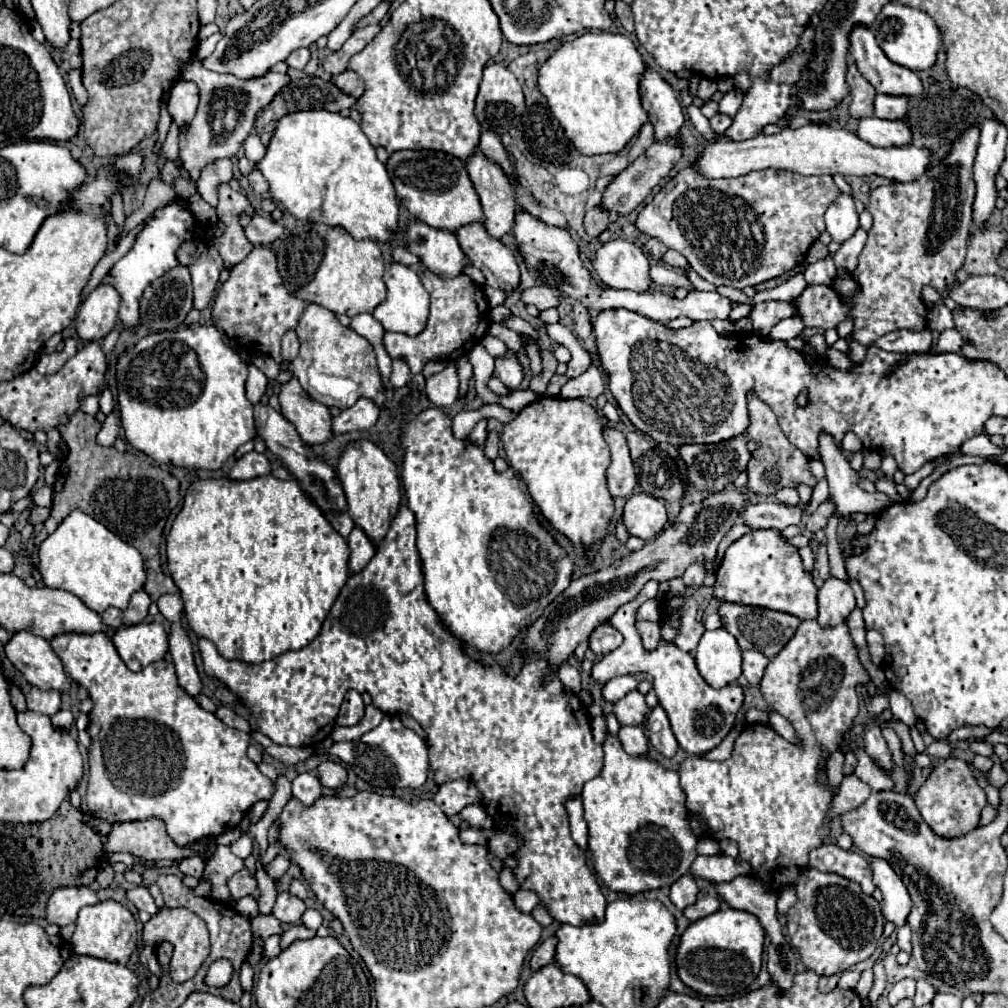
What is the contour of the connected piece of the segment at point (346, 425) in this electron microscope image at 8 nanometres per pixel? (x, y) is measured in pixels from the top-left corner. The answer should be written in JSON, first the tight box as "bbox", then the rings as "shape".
{"bbox":[333,399,379,435],"shape":[[[359,399],[353,407],[341,411],[339,417],[333,417],[333,435],[359,431],[375,425],[379,417],[379,409],[369,399]]]}

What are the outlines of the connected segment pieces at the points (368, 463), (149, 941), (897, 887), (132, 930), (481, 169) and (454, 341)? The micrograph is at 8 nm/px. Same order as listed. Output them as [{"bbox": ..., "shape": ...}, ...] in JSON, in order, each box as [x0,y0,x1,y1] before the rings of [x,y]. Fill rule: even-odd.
[{"bbox":[337,439,401,543],"shape":[[[357,439],[351,441],[341,453],[337,475],[347,495],[351,519],[369,535],[373,543],[379,543],[387,535],[389,525],[397,515],[401,503],[401,485],[395,463],[369,439]]]},{"bbox":[143,907,209,983],"shape":[[[163,907],[157,915],[153,915],[145,923],[143,943],[149,945],[149,947],[153,947],[153,945],[159,945],[163,941],[173,943],[173,947],[175,947],[171,965],[169,965],[169,975],[177,983],[189,981],[199,971],[199,967],[203,965],[203,961],[209,955],[209,933],[207,933],[207,925],[201,921],[199,915],[195,915],[193,911],[189,911],[185,907],[177,907],[177,909]]]},{"bbox":[871,859,911,927],"shape":[[[873,859],[871,871],[873,871],[873,883],[883,893],[885,919],[895,923],[897,927],[903,925],[911,909],[911,897],[907,893],[907,887],[903,885],[899,875],[893,871],[893,867],[885,859]]]},{"bbox":[71,901,137,965],"shape":[[[103,901],[91,907],[83,907],[75,925],[77,929],[71,937],[71,945],[77,955],[89,955],[125,965],[137,947],[137,921],[133,913],[117,901]]]},{"bbox":[467,149,515,239],"shape":[[[477,149],[467,161],[467,173],[471,177],[471,183],[479,195],[479,201],[483,205],[483,215],[485,215],[485,229],[489,231],[491,237],[501,239],[503,235],[507,235],[511,231],[511,227],[515,225],[515,191],[511,185],[511,179],[507,177],[507,173],[501,169],[499,163],[491,161],[485,157],[485,153],[481,149]]]},{"bbox":[385,271,489,373],"shape":[[[423,271],[421,275],[421,283],[425,285],[429,297],[431,297],[431,315],[427,319],[427,325],[425,329],[411,337],[411,335],[403,335],[403,333],[385,333],[385,349],[387,353],[395,359],[395,357],[401,357],[407,361],[407,365],[411,367],[413,373],[421,373],[423,367],[429,363],[429,361],[457,361],[461,357],[465,357],[487,333],[489,329],[489,305],[487,305],[487,299],[481,291],[479,285],[475,285],[467,275],[457,275],[457,277],[451,277],[451,279],[443,279],[431,271]]]}]

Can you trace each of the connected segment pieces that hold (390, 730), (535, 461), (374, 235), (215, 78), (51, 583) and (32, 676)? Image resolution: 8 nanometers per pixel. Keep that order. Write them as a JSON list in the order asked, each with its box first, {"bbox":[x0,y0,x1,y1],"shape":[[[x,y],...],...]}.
[{"bbox":[313,715,429,789],"shape":[[[385,715],[385,719],[375,729],[371,729],[357,741],[333,743],[331,747],[317,747],[313,749],[313,755],[339,757],[341,761],[351,765],[357,777],[361,777],[375,789],[419,789],[427,781],[429,773],[425,741],[415,731],[407,729],[395,715]]]},{"bbox":[501,397,613,545],"shape":[[[541,397],[527,405],[515,421],[507,423],[501,435],[507,459],[511,467],[521,473],[527,489],[541,509],[541,513],[551,521],[551,525],[567,535],[575,545],[587,545],[599,541],[611,523],[613,517],[613,497],[607,491],[605,471],[611,463],[609,447],[603,439],[601,419],[587,401],[583,399],[561,399],[561,397]]]},{"bbox":[257,109,399,241],"shape":[[[323,109],[295,111],[285,115],[283,119],[279,119],[267,153],[257,163],[257,169],[269,181],[269,195],[273,197],[273,201],[277,201],[287,213],[297,219],[341,227],[353,239],[389,241],[391,233],[397,229],[399,203],[393,183],[387,175],[385,165],[377,159],[369,139],[351,117],[341,117],[339,113]]]},{"bbox":[179,57,291,183],"shape":[[[193,57],[187,63],[179,65],[179,79],[197,83],[201,91],[201,103],[195,113],[195,119],[179,135],[179,157],[195,183],[199,181],[199,175],[207,163],[219,157],[233,157],[241,149],[245,137],[251,133],[255,125],[257,113],[263,107],[267,107],[271,99],[283,87],[287,87],[287,83],[291,83],[289,75],[281,75],[273,71],[269,71],[259,79],[249,79],[249,81],[237,79],[233,75],[219,75],[215,71],[207,71],[201,65],[199,57]]]},{"bbox":[39,509,145,613],"shape":[[[79,509],[41,543],[39,571],[47,587],[77,595],[95,613],[103,613],[109,607],[125,611],[131,595],[145,585],[145,569],[139,551]]]},{"bbox":[5,631,71,693],"shape":[[[27,631],[15,633],[5,645],[5,655],[31,685],[39,689],[57,689],[59,693],[69,691],[71,679],[47,639]]]}]

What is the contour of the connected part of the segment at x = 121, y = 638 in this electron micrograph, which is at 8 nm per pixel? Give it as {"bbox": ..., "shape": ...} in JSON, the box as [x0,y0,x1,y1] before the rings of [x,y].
{"bbox":[113,623,169,671],"shape":[[[139,623],[121,627],[113,633],[117,653],[131,671],[141,671],[149,663],[161,661],[169,649],[167,633],[161,623]]]}

